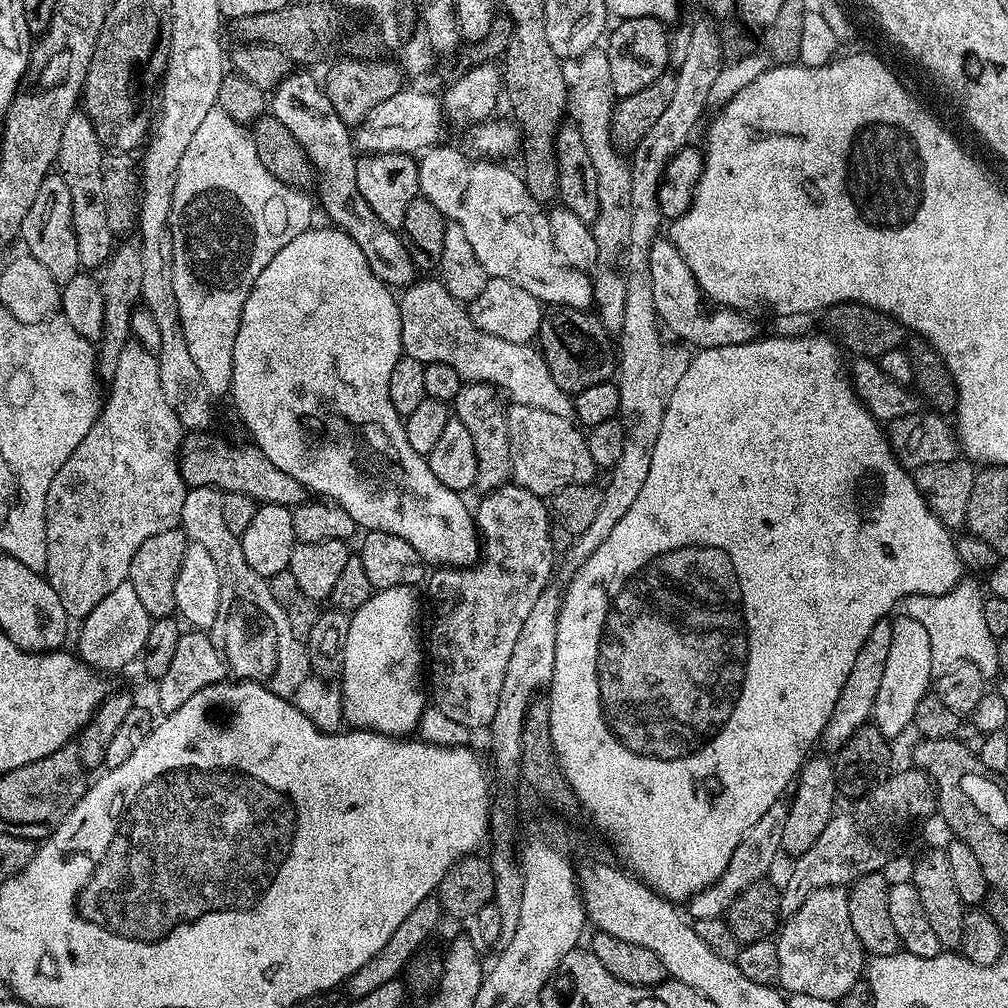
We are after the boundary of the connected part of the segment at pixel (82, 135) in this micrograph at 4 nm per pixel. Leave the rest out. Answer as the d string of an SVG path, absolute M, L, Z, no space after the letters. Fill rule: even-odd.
M83 111L73 112L66 122L66 130L62 130L62 146L58 146L56 164L59 176L64 179L66 186L70 186L72 229L78 242L80 267L84 270L103 269L114 251L114 234L110 230L110 221L106 219L106 186L102 186L102 162L105 155L106 149L100 143L92 119Z

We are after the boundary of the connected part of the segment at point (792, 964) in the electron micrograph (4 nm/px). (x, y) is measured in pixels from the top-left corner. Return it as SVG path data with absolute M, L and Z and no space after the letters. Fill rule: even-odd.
M847 887L814 890L814 894L810 894L806 902L802 902L802 906L798 906L795 914L783 921L775 942L780 963L778 984L785 993L811 994L813 998L838 1001L852 986L862 980L862 973L866 968L866 953L858 942L858 934L854 934L853 924L850 923Z

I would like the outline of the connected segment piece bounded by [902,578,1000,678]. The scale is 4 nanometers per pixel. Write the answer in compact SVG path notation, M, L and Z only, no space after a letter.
M961 579L959 584L941 596L906 596L902 601L902 612L925 626L936 666L949 668L954 662L970 662L985 678L992 678L1000 672L996 649L998 637L990 634L986 626L985 597L980 596L979 586L968 579Z

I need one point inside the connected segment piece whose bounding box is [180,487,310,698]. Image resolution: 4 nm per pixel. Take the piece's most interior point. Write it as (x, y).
(252, 631)

